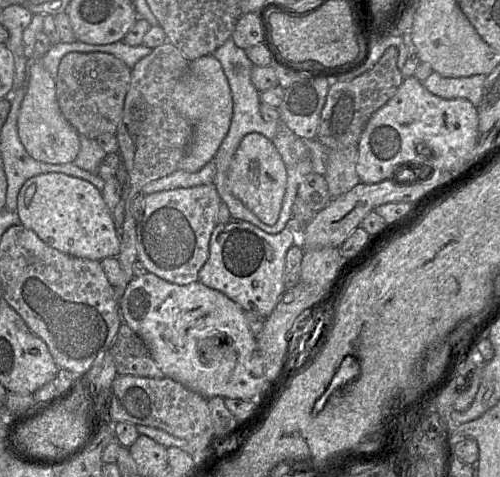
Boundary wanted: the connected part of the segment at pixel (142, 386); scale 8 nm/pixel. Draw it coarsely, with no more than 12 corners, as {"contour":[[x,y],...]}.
{"contour":[[117,375],[108,420],[203,451],[208,400],[168,377]]}

